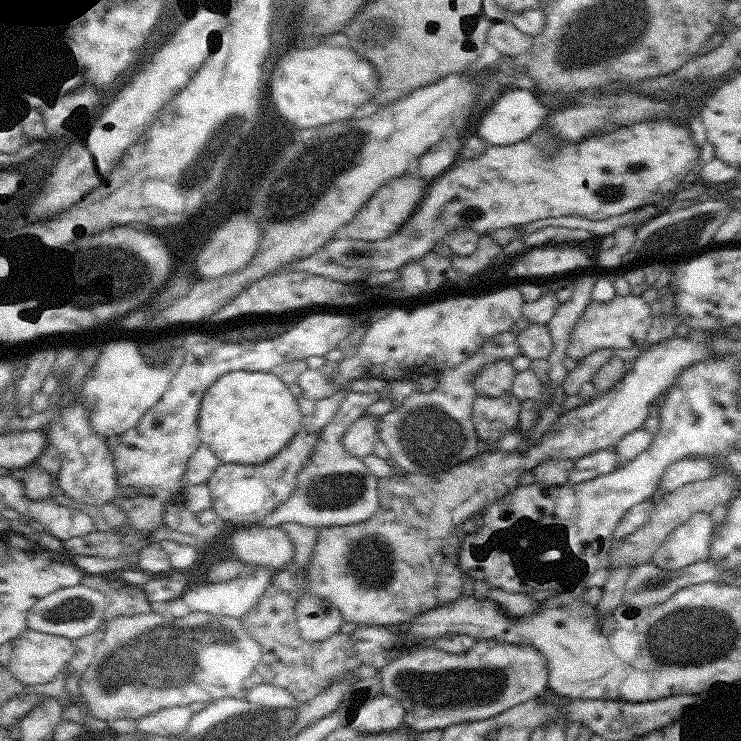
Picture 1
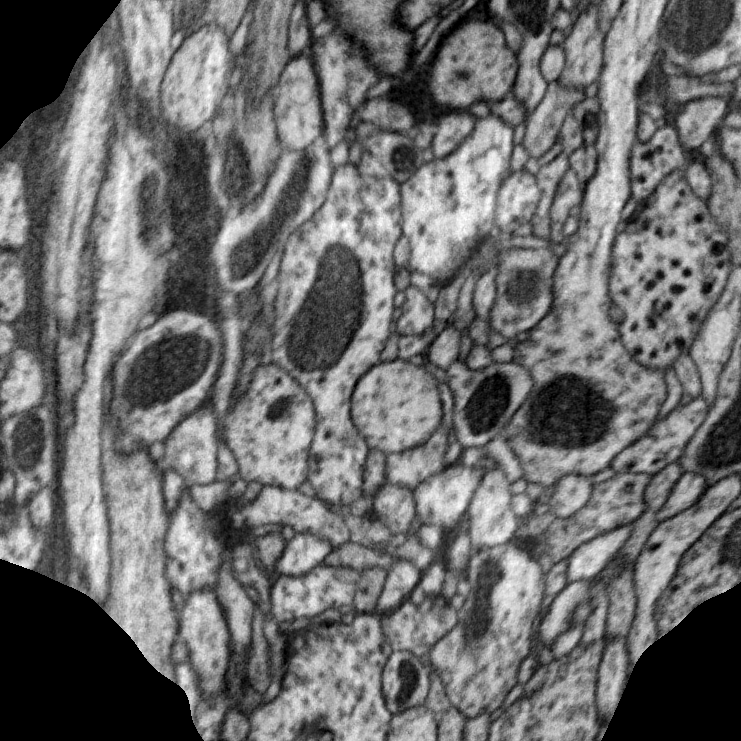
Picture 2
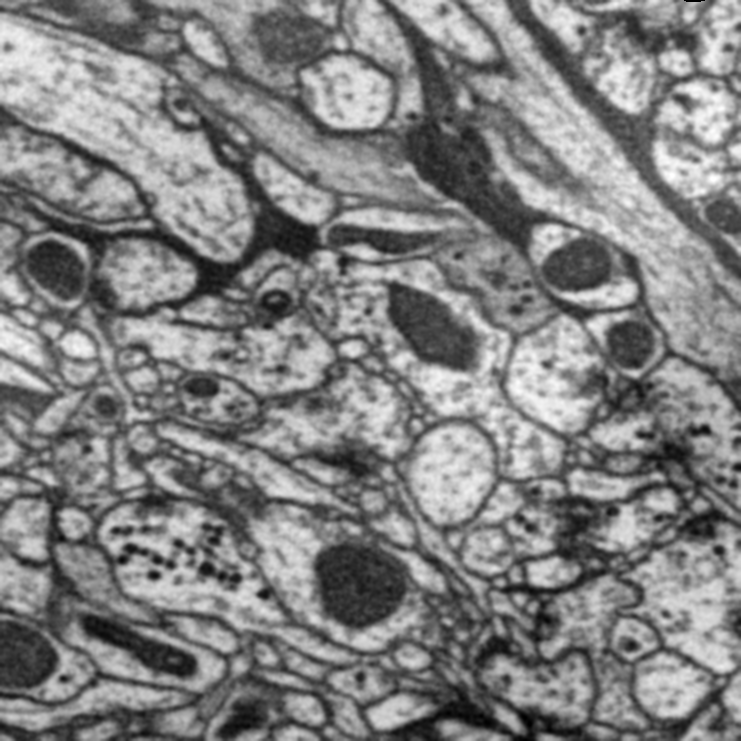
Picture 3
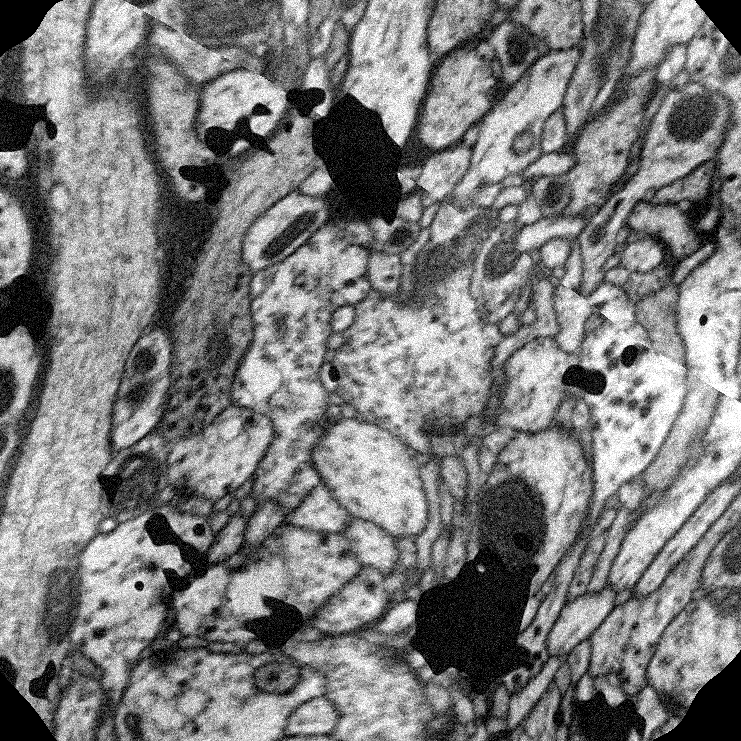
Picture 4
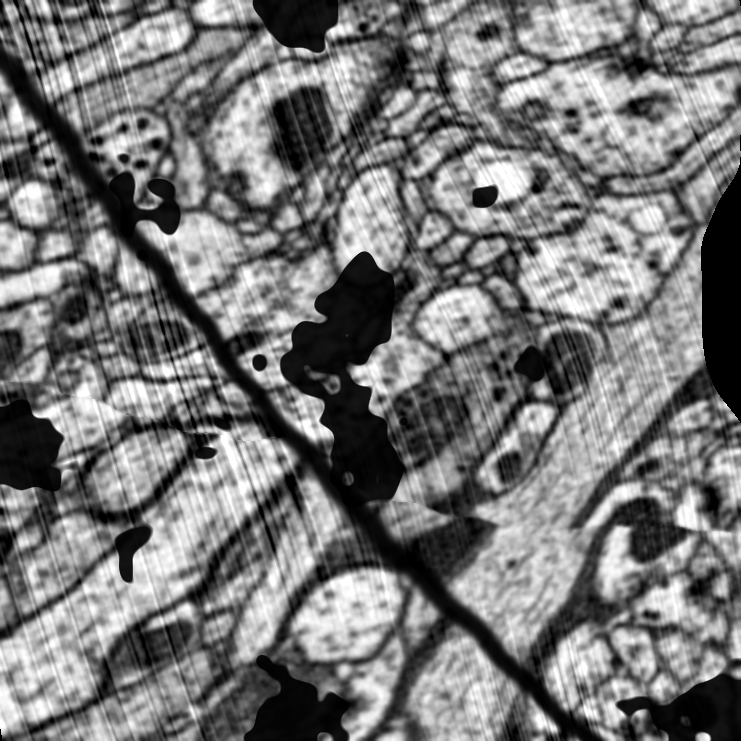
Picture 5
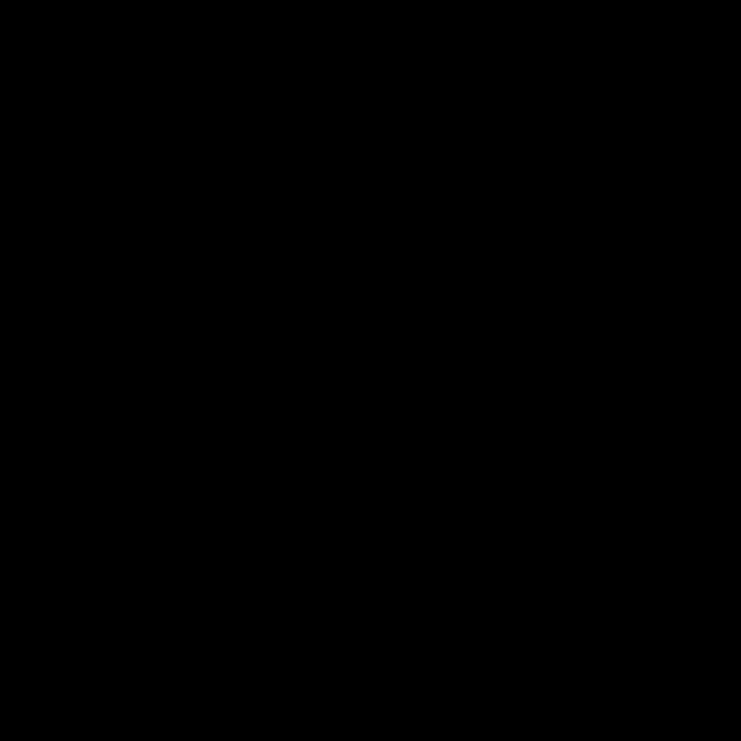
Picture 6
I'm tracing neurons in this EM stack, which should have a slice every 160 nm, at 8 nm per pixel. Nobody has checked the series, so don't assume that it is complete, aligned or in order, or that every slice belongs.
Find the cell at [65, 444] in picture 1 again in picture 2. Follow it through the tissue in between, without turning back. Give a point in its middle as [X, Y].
[194, 545]

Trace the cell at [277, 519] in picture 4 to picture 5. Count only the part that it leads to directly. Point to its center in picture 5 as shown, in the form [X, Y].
[447, 253]

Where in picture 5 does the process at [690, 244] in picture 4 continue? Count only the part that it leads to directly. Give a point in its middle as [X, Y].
[10, 248]

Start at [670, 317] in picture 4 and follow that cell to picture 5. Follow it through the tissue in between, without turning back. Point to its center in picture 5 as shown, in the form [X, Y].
[147, 85]

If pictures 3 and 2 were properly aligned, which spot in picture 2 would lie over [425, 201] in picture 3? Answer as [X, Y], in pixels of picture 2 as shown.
[240, 201]

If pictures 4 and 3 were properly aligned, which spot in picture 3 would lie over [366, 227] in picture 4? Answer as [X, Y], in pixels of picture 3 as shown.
[298, 278]

